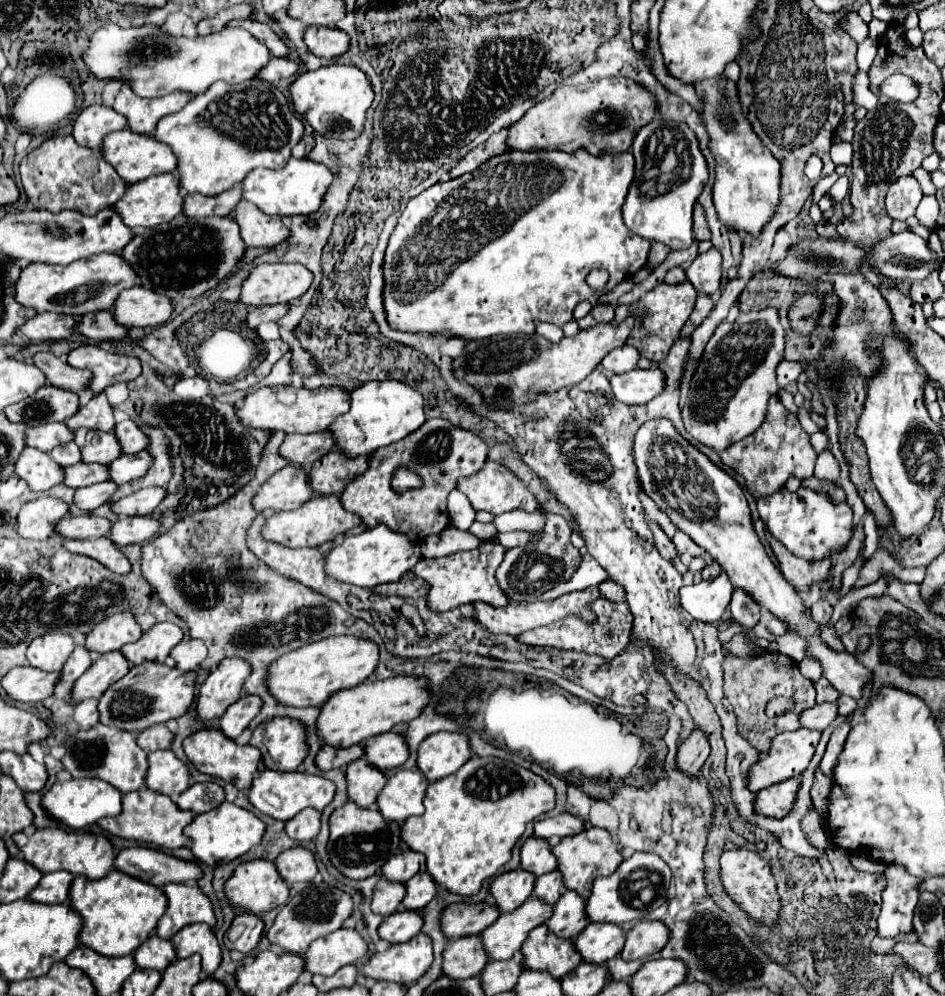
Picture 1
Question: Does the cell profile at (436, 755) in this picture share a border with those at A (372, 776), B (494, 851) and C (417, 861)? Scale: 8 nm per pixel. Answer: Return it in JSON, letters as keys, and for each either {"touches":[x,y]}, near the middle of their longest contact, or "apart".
{"A":"apart","B":{"touches":[450,773]},"C":"apart"}

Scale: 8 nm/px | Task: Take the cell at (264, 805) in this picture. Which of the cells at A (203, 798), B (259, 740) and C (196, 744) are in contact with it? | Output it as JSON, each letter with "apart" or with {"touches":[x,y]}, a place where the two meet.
{"A":"apart","B":{"touches":[281,772]},"C":{"touches":[251,781]}}

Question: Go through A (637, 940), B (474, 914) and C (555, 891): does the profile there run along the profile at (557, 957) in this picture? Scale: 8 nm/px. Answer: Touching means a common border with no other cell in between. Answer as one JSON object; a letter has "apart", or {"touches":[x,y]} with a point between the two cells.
{"A":"apart","B":"apart","C":"apart"}

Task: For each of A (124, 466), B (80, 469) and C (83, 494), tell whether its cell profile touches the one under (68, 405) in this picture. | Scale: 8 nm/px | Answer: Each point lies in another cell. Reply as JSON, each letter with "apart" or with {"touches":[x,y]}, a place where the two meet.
{"A":"apart","B":"apart","C":"apart"}

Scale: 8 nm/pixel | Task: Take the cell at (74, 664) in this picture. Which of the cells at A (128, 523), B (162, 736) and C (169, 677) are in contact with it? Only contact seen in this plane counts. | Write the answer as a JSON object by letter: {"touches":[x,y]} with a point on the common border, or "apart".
{"A":"apart","B":"apart","C":"apart"}

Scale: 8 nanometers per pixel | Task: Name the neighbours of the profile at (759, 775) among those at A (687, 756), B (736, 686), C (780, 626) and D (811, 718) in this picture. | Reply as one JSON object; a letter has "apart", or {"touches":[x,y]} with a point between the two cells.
{"A":"apart","B":{"touches":[776,735]},"C":"apart","D":{"touches":[810,729]}}

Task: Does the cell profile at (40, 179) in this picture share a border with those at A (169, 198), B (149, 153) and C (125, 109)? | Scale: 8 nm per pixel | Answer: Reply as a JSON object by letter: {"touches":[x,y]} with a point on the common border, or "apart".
{"A":{"touches":[120,197]},"B":{"touches":[112,167]},"C":"apart"}

